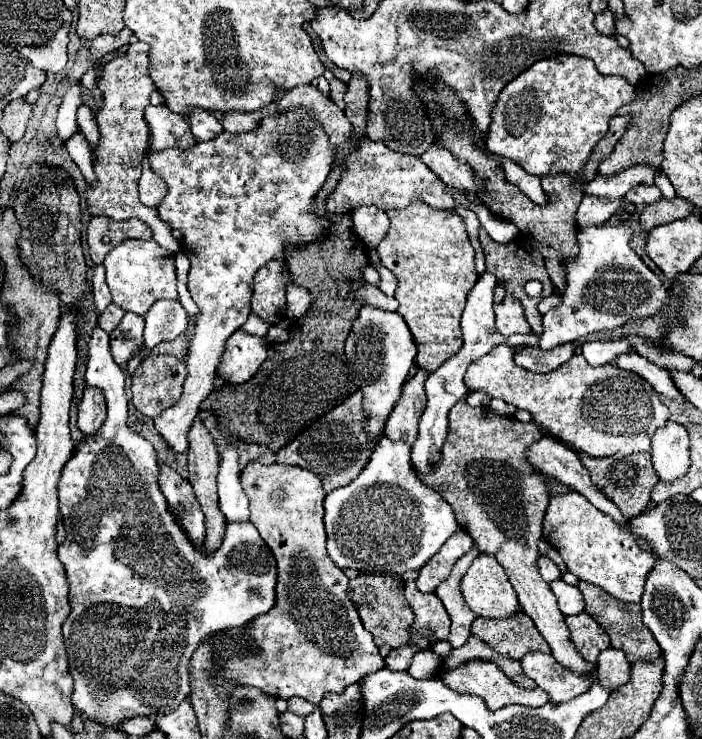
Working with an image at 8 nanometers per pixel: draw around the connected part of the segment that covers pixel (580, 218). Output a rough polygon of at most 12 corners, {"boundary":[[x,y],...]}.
{"boundary":[[584,195],[576,211],[580,227],[606,223],[620,199],[602,203]]}

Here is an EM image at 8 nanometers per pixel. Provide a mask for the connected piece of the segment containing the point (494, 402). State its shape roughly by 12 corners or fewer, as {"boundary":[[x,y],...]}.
{"boundary":[[491,399],[488,408],[495,414],[508,417],[517,411],[516,407]]}

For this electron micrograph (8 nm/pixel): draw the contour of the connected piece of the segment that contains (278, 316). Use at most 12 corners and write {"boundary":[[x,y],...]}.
{"boundary":[[270,261],[254,275],[252,313],[276,325],[286,315],[284,267]]}

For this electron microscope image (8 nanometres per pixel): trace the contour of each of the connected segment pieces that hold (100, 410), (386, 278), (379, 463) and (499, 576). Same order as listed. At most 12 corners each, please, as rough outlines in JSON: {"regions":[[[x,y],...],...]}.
{"regions":[[[86,387],[78,407],[78,429],[96,433],[106,419],[106,399]],[[370,263],[380,273],[380,289],[394,295],[396,277],[380,263]],[[382,439],[324,499],[338,567],[418,571],[460,529]],[[478,555],[460,581],[480,617],[520,613],[516,593],[492,555]]]}

